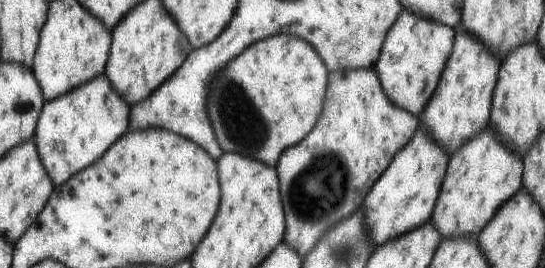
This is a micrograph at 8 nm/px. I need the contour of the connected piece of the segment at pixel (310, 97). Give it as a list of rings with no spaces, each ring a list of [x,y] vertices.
[[[292,34],[252,43],[208,83],[208,119],[223,151],[252,155],[276,167],[282,151],[298,143],[316,123],[326,97],[329,71],[312,45]]]

